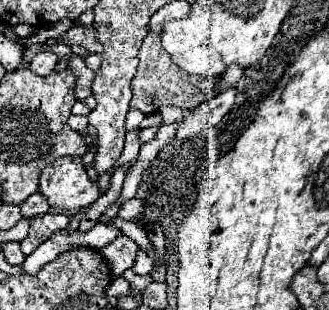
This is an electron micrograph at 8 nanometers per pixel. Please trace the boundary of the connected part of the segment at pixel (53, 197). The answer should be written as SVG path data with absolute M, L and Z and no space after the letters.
M62 156L42 170L40 194L54 208L78 210L96 202L102 190L88 178L80 156Z

